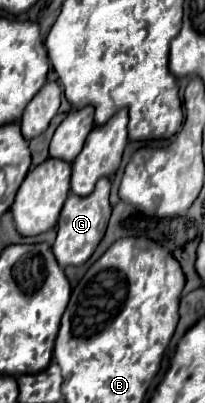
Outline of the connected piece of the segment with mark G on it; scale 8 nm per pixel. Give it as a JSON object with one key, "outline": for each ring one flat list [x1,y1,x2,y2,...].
{"outline":[[101,178,101,182,97,182,93,194,89,194,89,196,71,194,67,198,67,202,65,202,65,206,61,210,59,222,57,222,57,240,53,244,53,254,55,254,61,268,81,266,95,252,97,244,101,242,101,238,105,234,109,216,111,216,109,188,111,188,111,182,107,178]]}

